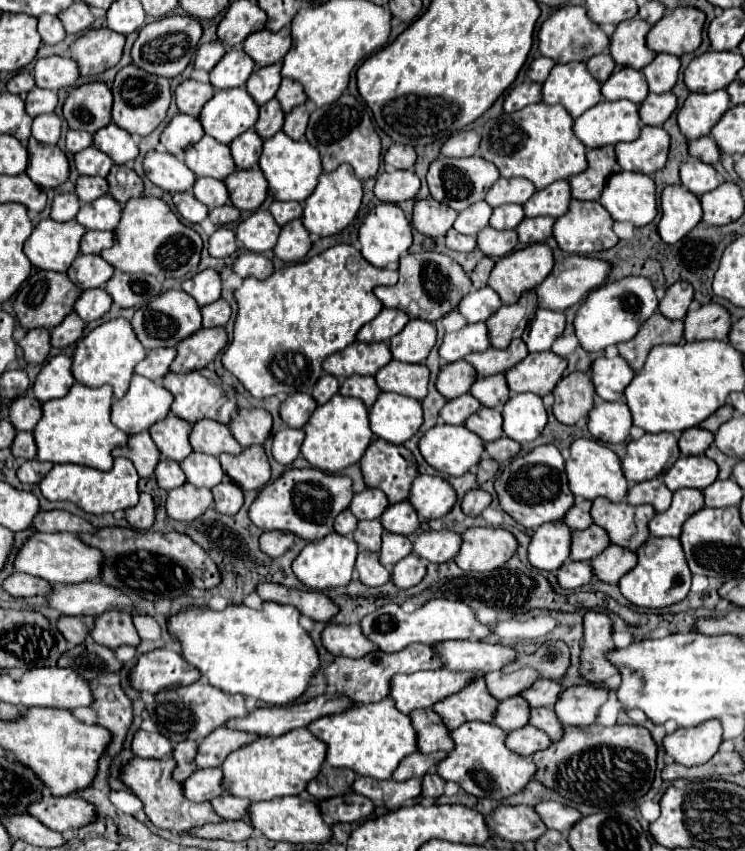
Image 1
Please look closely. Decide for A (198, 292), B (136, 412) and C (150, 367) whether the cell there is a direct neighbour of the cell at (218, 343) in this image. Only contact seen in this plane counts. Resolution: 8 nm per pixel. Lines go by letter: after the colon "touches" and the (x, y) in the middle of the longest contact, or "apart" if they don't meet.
A: apart
B: apart
C: touches (173, 359)

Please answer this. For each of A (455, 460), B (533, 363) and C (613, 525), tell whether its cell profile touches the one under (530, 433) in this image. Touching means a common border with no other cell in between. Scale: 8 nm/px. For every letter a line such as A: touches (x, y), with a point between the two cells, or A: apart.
A: apart
B: touches (528, 392)
C: apart

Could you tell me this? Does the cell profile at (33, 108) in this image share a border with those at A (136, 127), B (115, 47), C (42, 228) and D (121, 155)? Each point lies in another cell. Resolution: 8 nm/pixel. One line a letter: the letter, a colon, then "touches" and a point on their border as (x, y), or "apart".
A: apart
B: apart
C: apart
D: apart

